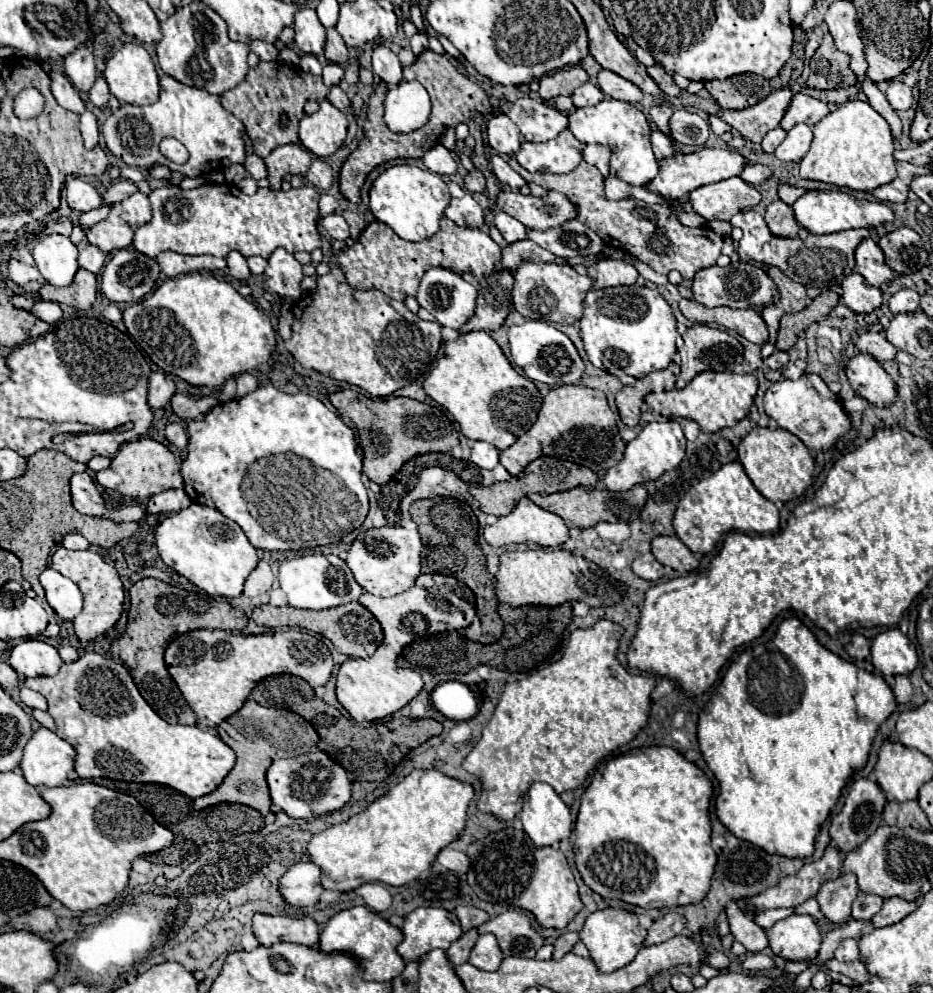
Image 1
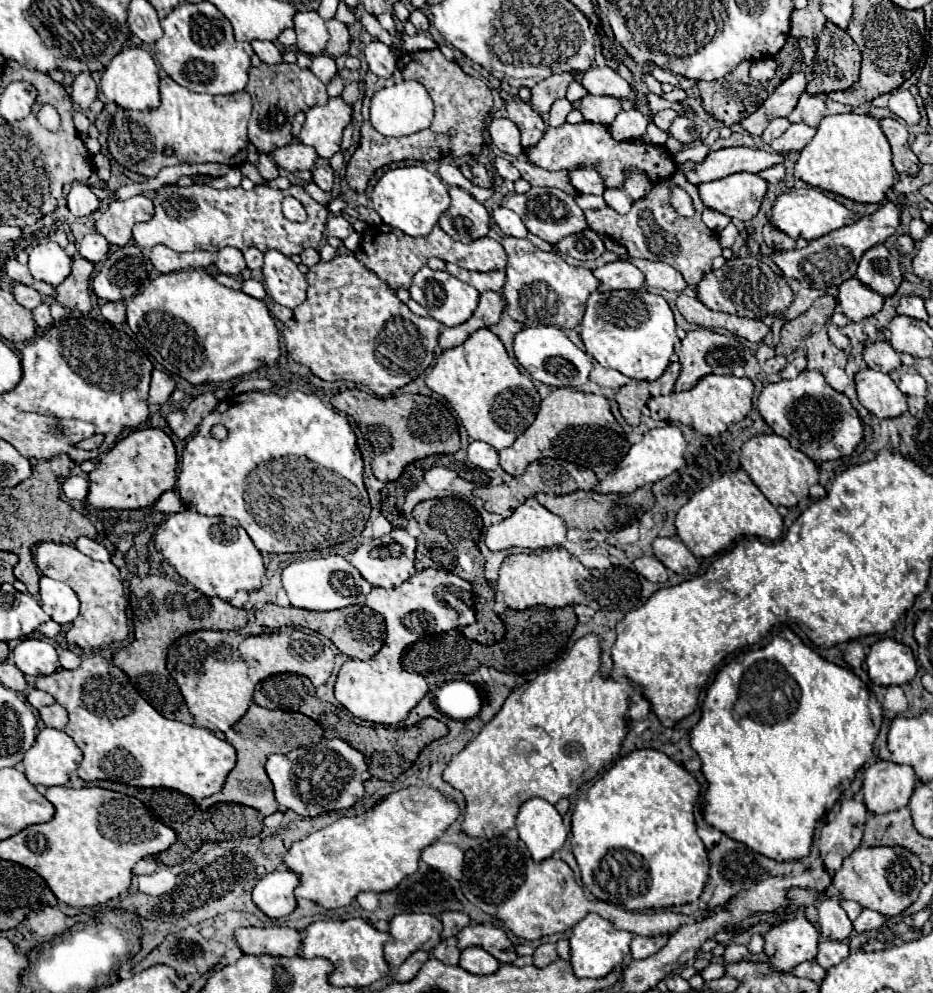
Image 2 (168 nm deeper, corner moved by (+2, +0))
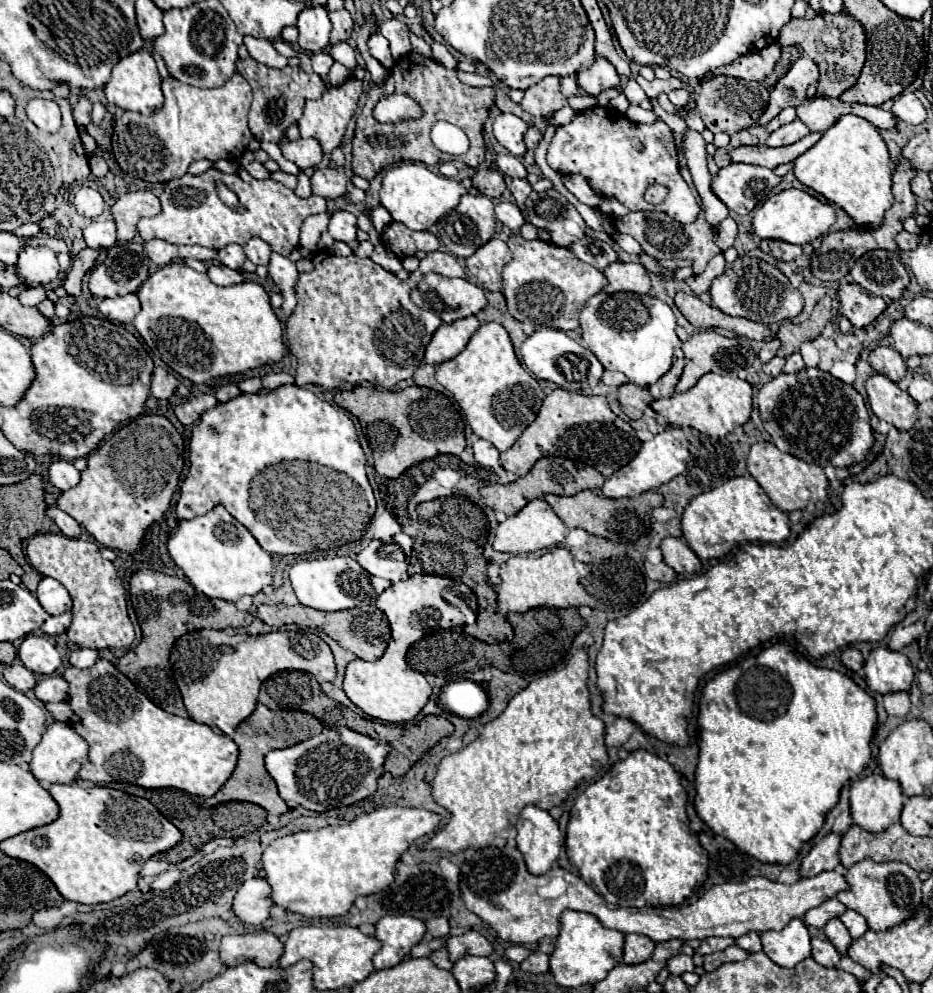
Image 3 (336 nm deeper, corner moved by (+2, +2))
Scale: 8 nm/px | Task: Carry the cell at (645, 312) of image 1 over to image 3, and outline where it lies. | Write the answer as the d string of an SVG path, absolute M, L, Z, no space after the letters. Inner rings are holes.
M600 292L592 296L580 312L580 328L582 328L582 344L594 352L594 356L602 362L606 370L618 370L628 376L628 380L636 386L652 386L658 378L662 378L672 366L674 348L680 346L676 336L676 318L670 306L652 296L640 296L634 292L616 292L606 294Z

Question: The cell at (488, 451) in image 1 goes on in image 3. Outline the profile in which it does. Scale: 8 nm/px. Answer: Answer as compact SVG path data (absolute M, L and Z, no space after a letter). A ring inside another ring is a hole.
M476 440L474 446L474 456L476 456L476 462L482 464L482 466L488 466L488 468L496 468L500 466L500 458L498 458L498 450L486 442L486 440Z

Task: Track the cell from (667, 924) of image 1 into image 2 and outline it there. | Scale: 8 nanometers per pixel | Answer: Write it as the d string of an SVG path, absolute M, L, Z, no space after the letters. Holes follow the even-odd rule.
M660 934L660 936L634 936L630 948L632 948L632 958L648 958L656 954L666 942L670 934Z

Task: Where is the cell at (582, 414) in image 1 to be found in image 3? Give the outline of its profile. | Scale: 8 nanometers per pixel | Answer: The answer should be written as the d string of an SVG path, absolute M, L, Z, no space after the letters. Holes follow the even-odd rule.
M554 390L550 396L544 398L544 404L536 416L536 420L524 430L524 436L520 436L520 440L516 440L516 444L508 450L500 454L502 466L510 472L514 472L516 476L524 476L530 472L530 468L544 456L562 456L568 458L572 462L582 462L588 464L592 468L596 468L604 478L610 478L616 470L620 470L622 466L626 466L640 450L640 440L634 432L634 428L630 424L626 424L622 418L618 418L610 408L604 396L582 396L576 392L568 392L568 390Z

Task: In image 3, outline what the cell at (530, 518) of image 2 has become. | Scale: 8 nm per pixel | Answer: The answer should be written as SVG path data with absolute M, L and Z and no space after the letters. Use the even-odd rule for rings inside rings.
M542 498L528 502L518 514L510 516L508 520L504 520L498 530L496 530L496 538L494 538L494 550L498 552L508 552L508 554L526 554L526 552L536 552L548 546L556 546L562 544L566 534L570 532L570 528L554 514L554 510L550 508L550 504Z

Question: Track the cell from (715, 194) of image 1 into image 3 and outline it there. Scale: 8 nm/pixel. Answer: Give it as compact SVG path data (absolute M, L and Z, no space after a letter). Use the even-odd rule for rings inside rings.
M732 162L714 176L712 190L714 194L734 212L748 214L762 202L774 186L782 182L780 176L770 168Z

